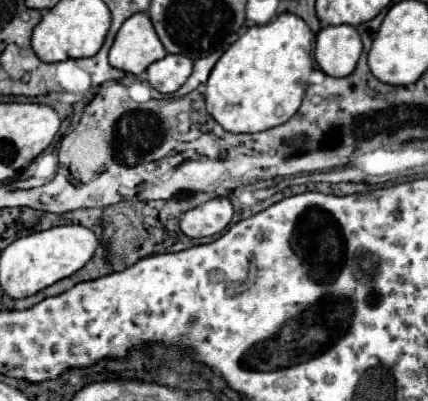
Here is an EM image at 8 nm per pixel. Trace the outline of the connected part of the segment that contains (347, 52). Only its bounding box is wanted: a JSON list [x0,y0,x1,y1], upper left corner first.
[314,25,362,77]

